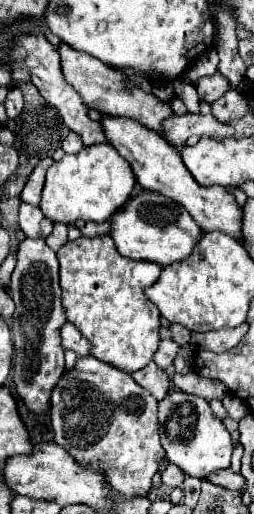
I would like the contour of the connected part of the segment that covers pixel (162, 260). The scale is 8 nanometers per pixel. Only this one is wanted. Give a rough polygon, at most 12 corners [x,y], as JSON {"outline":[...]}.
{"outline":[[144,191],[112,217],[118,251],[172,265],[202,229],[176,201]]}

